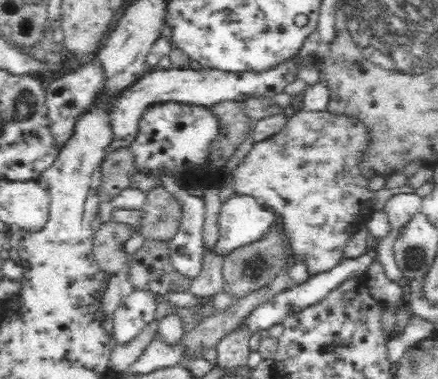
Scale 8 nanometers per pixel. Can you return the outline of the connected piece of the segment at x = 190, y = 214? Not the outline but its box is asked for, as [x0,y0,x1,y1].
[148,172,205,279]

